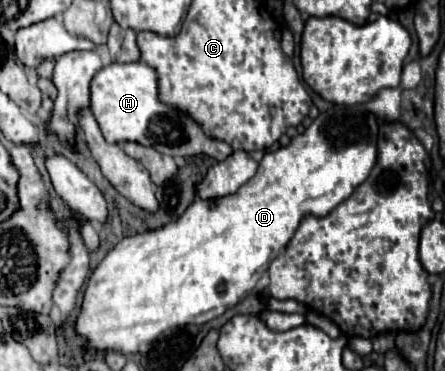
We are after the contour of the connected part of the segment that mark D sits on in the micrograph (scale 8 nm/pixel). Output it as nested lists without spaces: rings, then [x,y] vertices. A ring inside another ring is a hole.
[[[340,108],[336,110],[334,114],[328,114],[328,112],[322,112],[318,114],[318,118],[302,132],[298,134],[296,138],[290,140],[288,146],[284,148],[278,148],[276,152],[268,152],[264,154],[264,158],[260,160],[258,164],[258,170],[256,174],[238,188],[238,192],[230,194],[230,196],[224,196],[220,200],[216,200],[214,204],[208,204],[200,198],[196,198],[194,204],[190,204],[186,208],[186,212],[182,214],[182,218],[178,218],[176,222],[170,222],[168,226],[160,228],[160,230],[154,230],[154,232],[144,232],[144,234],[136,234],[136,236],[128,236],[124,238],[122,242],[118,242],[106,256],[104,260],[94,268],[90,280],[88,280],[88,286],[84,290],[84,298],[82,298],[82,308],[80,308],[80,314],[74,322],[74,332],[76,336],[84,342],[84,350],[86,352],[108,352],[108,350],[114,350],[114,352],[122,352],[122,354],[136,354],[138,352],[138,346],[140,344],[146,344],[146,342],[152,342],[156,340],[164,330],[168,328],[178,328],[178,326],[186,326],[186,324],[204,324],[204,322],[210,322],[212,318],[224,314],[228,308],[236,306],[244,294],[248,294],[250,290],[256,288],[256,282],[258,280],[252,280],[252,274],[262,274],[268,270],[270,262],[280,254],[280,250],[284,250],[284,246],[290,242],[290,238],[294,236],[300,220],[306,216],[306,214],[318,214],[318,216],[326,216],[330,210],[334,210],[342,200],[346,200],[354,188],[358,184],[362,184],[372,166],[376,164],[376,158],[378,158],[378,118],[368,112],[368,110],[362,110],[362,108]]]

